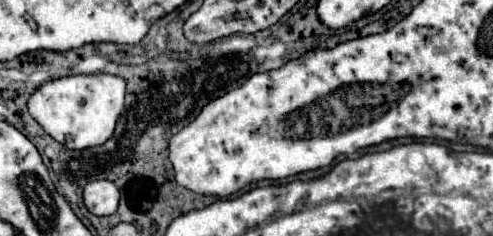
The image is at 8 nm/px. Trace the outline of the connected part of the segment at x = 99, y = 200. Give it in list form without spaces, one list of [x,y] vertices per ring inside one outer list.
[[[93,180],[83,188],[85,208],[95,216],[109,216],[117,210],[119,190],[111,180]]]

